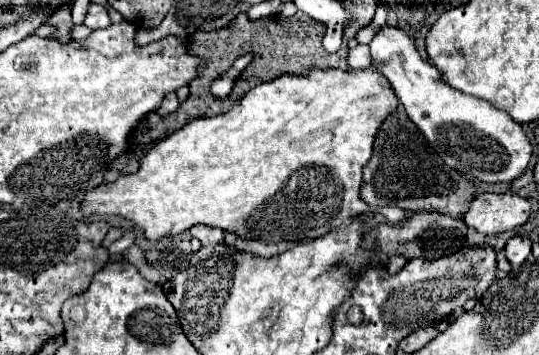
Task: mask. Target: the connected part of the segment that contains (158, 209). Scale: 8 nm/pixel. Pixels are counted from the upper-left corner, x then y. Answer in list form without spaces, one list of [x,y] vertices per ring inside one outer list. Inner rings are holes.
[[[370,63],[364,69],[310,69],[308,75],[282,75],[270,83],[260,83],[258,87],[250,89],[242,101],[238,105],[234,105],[228,113],[222,115],[214,115],[214,117],[200,117],[194,119],[194,123],[188,123],[186,127],[174,131],[172,135],[164,137],[162,141],[158,141],[144,157],[140,163],[138,173],[132,175],[122,175],[118,181],[108,183],[106,187],[100,185],[94,191],[90,191],[84,197],[82,203],[82,211],[86,215],[90,213],[108,213],[108,215],[122,215],[126,219],[132,219],[134,225],[138,225],[140,229],[144,229],[144,235],[150,241],[158,241],[162,237],[170,237],[170,235],[178,235],[186,229],[190,229],[196,223],[204,223],[210,227],[220,227],[226,231],[236,233],[238,237],[244,239],[262,239],[262,241],[272,241],[272,243],[298,243],[298,241],[308,241],[320,235],[326,235],[328,231],[336,231],[338,227],[342,229],[348,219],[368,213],[372,211],[370,205],[366,205],[360,199],[360,185],[362,185],[362,167],[368,163],[370,155],[372,155],[372,145],[374,145],[374,135],[378,133],[378,127],[382,127],[382,119],[388,119],[392,113],[398,113],[398,99],[388,83],[388,79],[378,73],[378,63]]]

